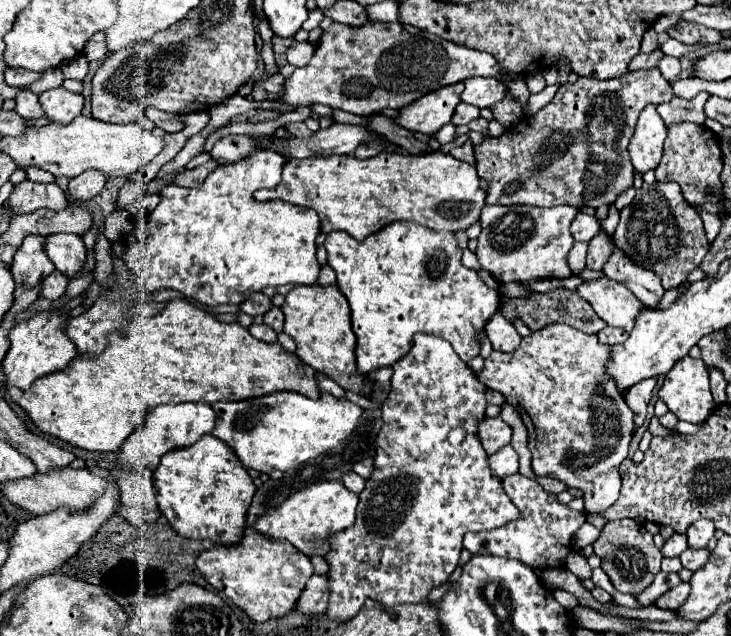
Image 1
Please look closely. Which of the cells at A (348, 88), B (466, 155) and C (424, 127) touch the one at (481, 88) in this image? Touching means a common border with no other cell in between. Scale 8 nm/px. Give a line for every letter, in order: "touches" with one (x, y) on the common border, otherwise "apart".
A: touches (484, 77)
B: apart
C: touches (462, 91)

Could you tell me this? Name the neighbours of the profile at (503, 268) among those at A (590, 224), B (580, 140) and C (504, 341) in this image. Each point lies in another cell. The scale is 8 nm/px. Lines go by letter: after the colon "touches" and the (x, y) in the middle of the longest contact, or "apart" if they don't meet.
A: touches (570, 227)
B: touches (533, 205)
C: apart

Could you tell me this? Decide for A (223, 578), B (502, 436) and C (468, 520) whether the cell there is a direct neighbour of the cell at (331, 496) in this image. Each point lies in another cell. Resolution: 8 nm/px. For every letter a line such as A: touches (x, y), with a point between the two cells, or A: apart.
A: touches (280, 540)
B: apart
C: touches (344, 529)

